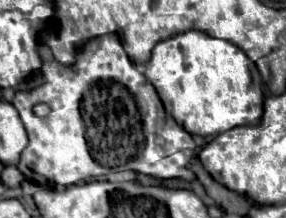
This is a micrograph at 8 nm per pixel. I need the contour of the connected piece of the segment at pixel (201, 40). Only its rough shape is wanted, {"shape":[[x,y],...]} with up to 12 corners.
{"shape":[[190,30],[146,64],[166,112],[198,136],[262,116],[238,46]]}

